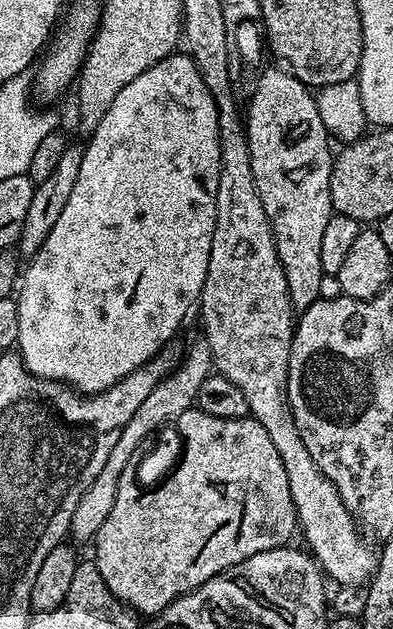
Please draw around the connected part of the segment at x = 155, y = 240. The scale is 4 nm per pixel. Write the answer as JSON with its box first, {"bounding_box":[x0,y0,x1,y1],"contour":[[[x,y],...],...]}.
{"bounding_box":[17,54,221,394],"contour":[[[172,54],[161,62],[149,66],[145,74],[137,74],[129,86],[113,98],[113,106],[105,113],[105,118],[97,122],[95,131],[90,133],[83,149],[81,170],[77,170],[77,182],[69,193],[69,202],[58,216],[45,242],[26,261],[21,272],[21,283],[17,288],[20,314],[20,334],[17,351],[23,358],[23,365],[34,376],[46,380],[58,380],[80,394],[104,392],[109,386],[121,382],[133,370],[149,363],[175,336],[175,331],[183,324],[183,319],[198,305],[199,295],[205,286],[205,270],[209,270],[209,250],[213,246],[213,226],[217,214],[217,182],[221,174],[221,146],[217,126],[217,106],[209,86],[201,78],[197,66],[190,55]]]}

